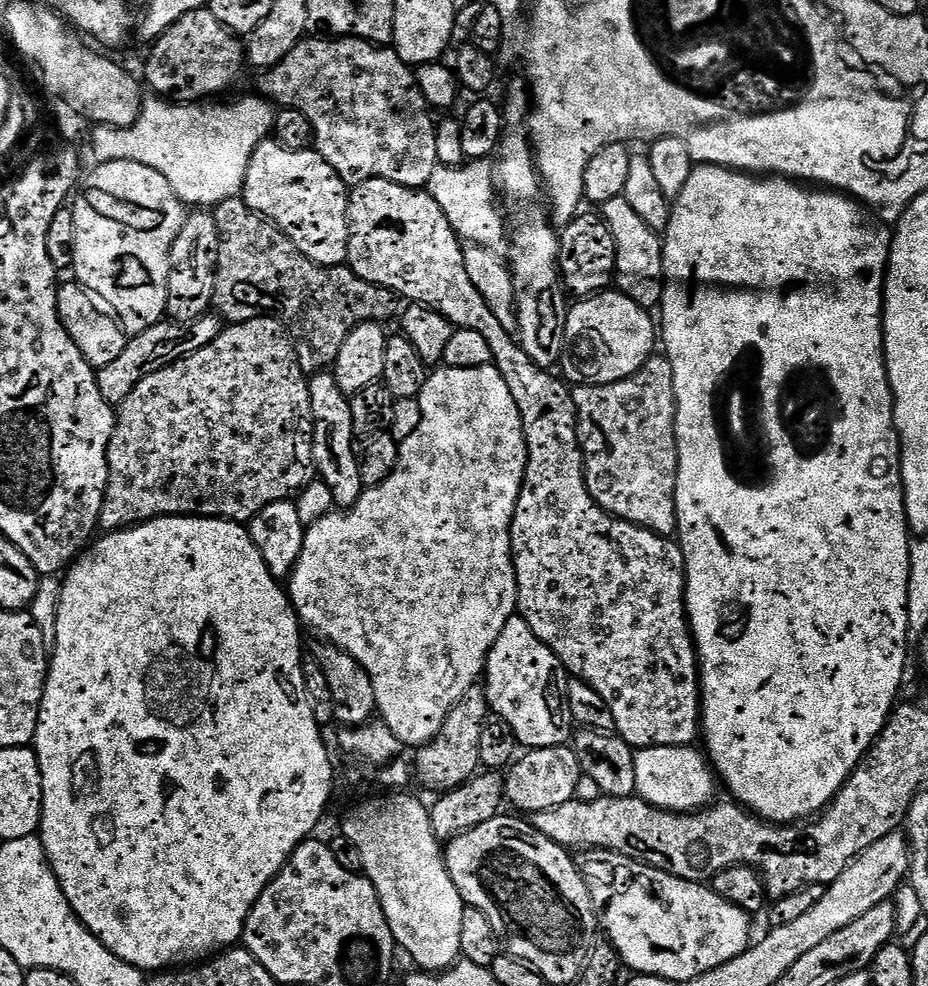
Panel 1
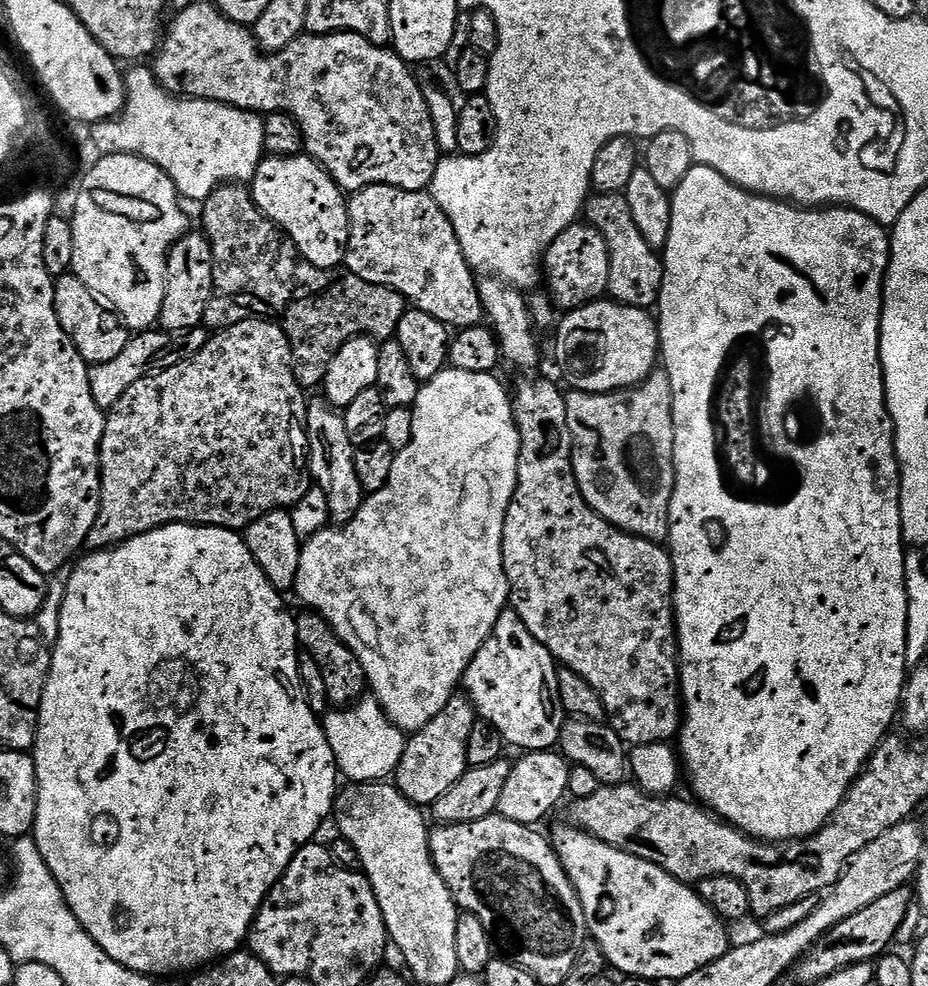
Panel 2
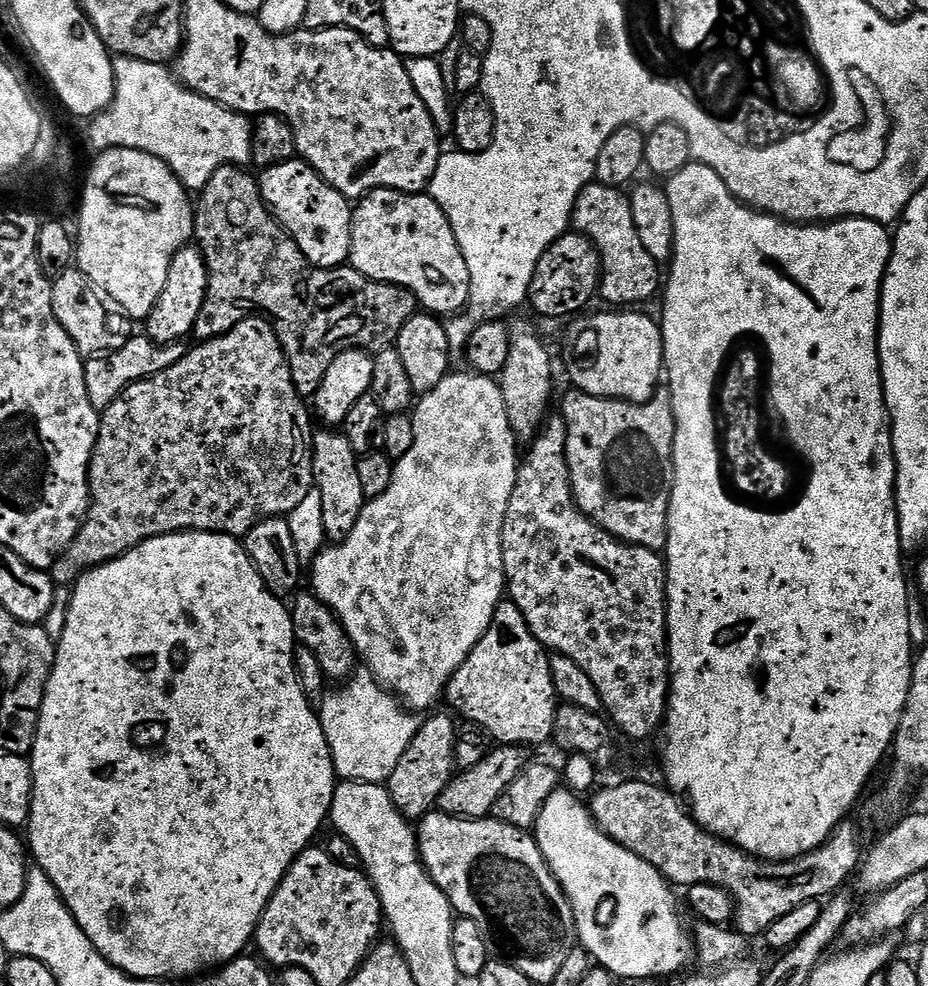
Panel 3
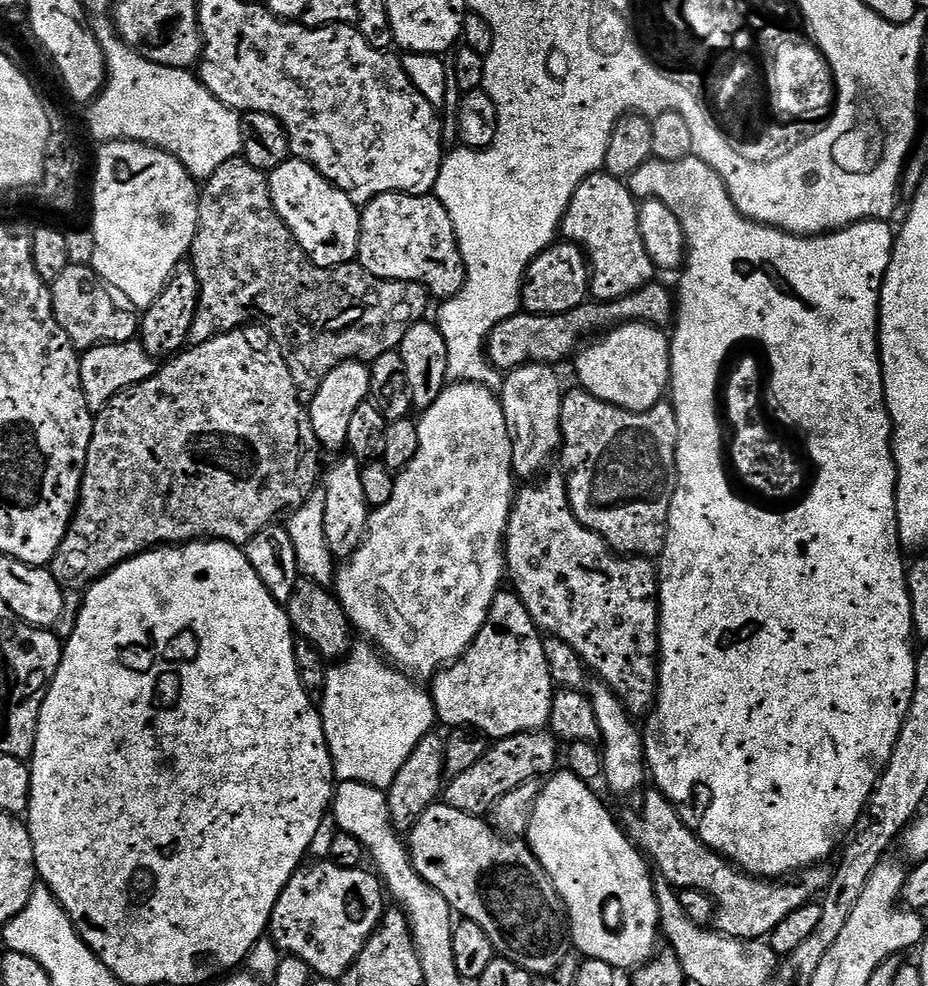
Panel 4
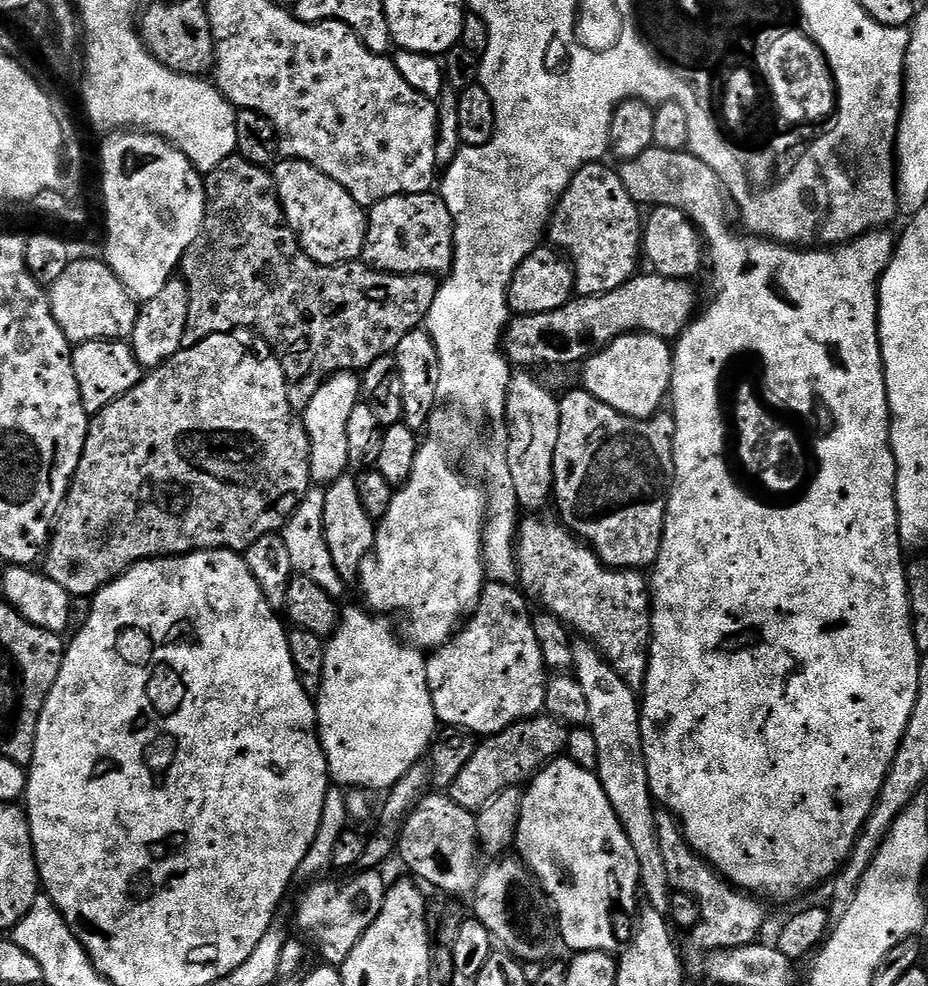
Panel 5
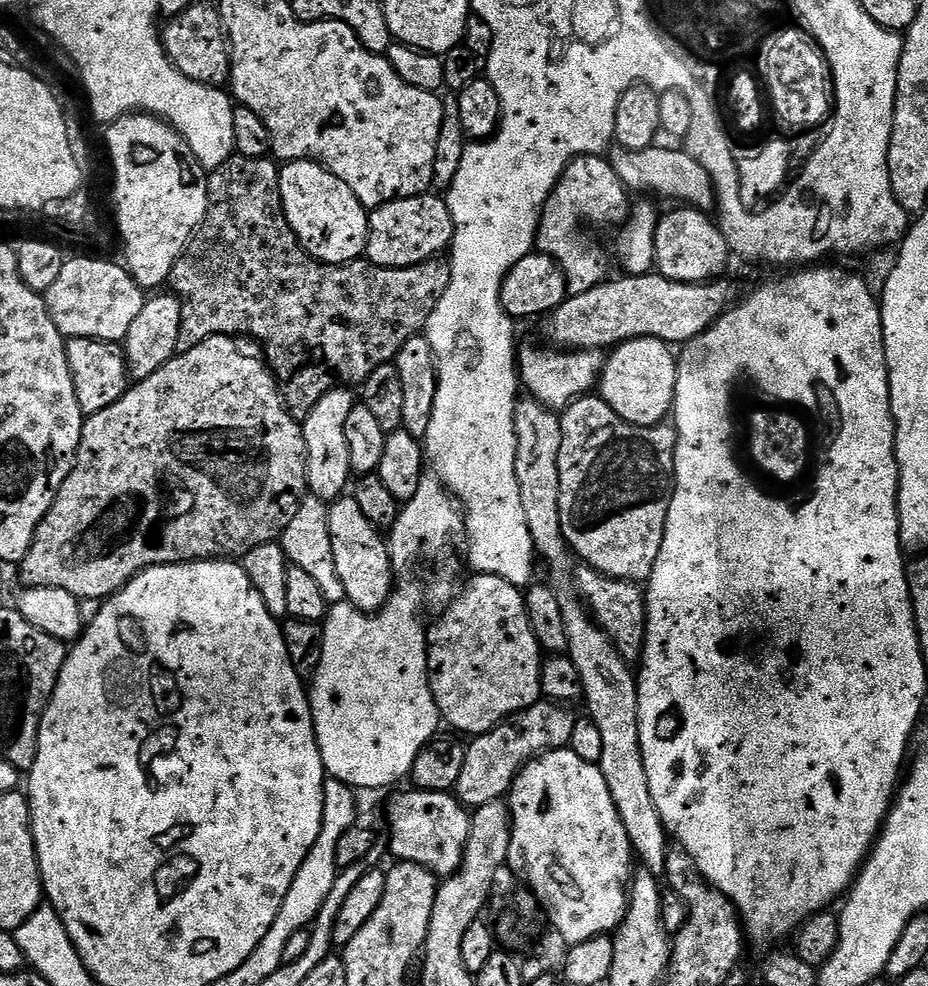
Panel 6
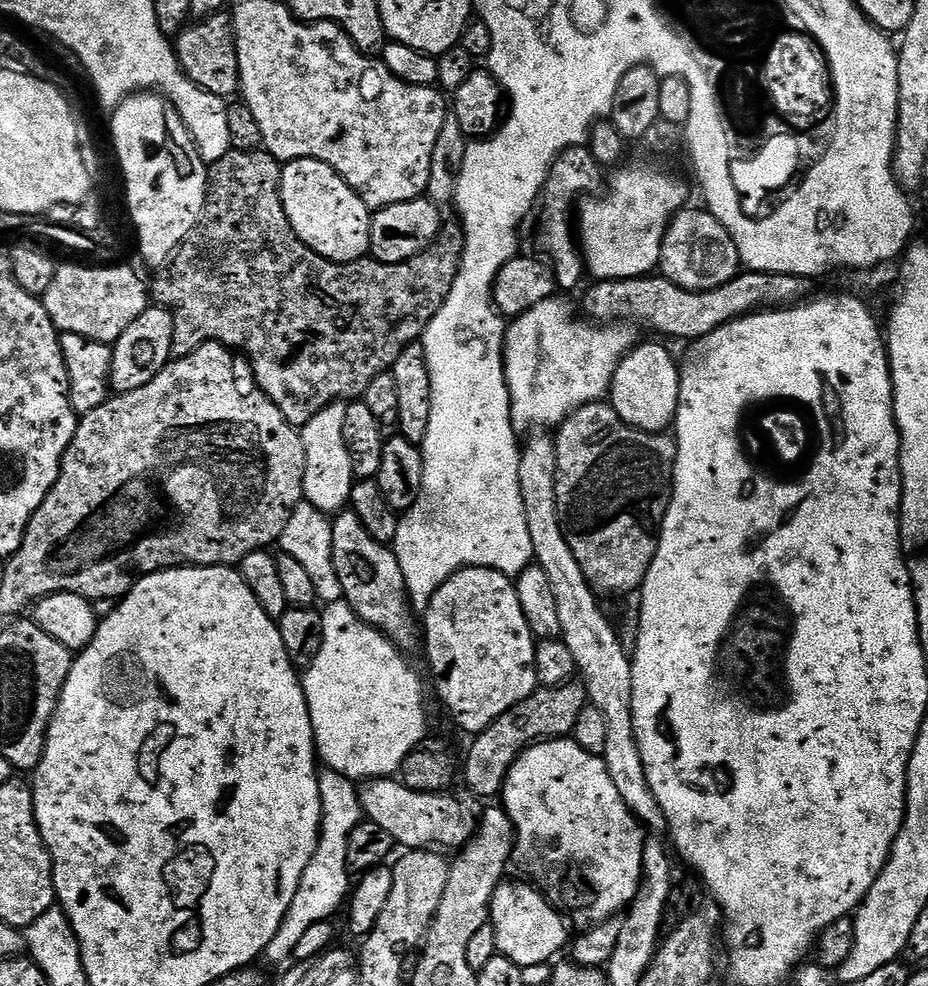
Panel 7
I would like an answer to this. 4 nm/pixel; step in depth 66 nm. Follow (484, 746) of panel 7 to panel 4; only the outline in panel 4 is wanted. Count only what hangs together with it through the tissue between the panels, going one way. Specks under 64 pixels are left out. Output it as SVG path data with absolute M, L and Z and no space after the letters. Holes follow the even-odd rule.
M548 730L523 732L489 743L486 754L482 754L466 774L451 777L442 792L443 803L454 806L454 810L462 810L462 814L487 817L502 794L514 790L514 786L522 786L522 782L547 777L557 767L555 764L559 756L561 759L561 745Z

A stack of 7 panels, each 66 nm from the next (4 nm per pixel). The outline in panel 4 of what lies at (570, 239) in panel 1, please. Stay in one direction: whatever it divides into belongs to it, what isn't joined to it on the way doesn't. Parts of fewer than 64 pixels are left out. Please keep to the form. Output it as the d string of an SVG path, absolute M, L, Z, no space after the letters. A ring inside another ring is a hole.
M553 242L530 262L520 288L520 302L525 313L553 316L569 312L585 303L590 296L590 269L584 249L571 242Z

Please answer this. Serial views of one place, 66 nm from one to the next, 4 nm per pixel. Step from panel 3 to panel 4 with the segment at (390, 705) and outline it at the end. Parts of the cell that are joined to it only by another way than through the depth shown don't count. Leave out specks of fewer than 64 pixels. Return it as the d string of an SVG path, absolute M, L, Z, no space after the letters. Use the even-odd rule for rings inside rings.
M353 643L348 655L327 669L324 690L319 701L320 721L324 723L324 737L328 753L332 755L332 771L337 781L365 783L386 790L402 770L406 758L414 754L414 746L422 742L437 727L436 707L431 695L419 688L407 672L393 666L371 643Z

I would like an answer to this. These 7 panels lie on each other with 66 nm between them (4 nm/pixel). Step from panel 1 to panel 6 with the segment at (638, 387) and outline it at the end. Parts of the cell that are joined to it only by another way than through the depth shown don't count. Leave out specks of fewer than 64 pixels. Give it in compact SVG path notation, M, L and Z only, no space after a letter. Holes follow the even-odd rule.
M589 394L578 400L573 400L567 408L563 409L560 416L562 426L562 450L558 450L558 482L560 493L558 494L558 510L562 518L562 534L569 549L581 556L587 567L600 572L603 576L609 576L615 580L631 580L633 582L647 582L654 570L654 562L658 562L658 550L662 550L662 538L666 530L666 518L672 501L672 490L676 479L676 430L671 423L656 424L652 428L634 426L626 422L599 395Z

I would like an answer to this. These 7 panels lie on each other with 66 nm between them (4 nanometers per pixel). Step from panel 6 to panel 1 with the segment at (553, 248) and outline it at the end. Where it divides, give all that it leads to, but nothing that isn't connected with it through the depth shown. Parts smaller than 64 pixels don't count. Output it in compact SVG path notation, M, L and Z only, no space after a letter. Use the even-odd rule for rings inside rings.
M624 196L610 198L602 206L602 215L616 247L615 287L638 306L652 310L664 299L664 246L661 237L650 230L626 202Z

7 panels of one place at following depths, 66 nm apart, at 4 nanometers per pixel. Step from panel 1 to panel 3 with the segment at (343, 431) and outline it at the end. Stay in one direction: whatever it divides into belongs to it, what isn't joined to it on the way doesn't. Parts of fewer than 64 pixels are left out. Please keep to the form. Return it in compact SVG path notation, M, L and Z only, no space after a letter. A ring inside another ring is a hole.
M340 430L317 431L312 437L312 479L314 487L322 494L322 518L326 521L329 541L339 542L347 538L350 530L358 526L358 518L366 503L358 478L356 451Z

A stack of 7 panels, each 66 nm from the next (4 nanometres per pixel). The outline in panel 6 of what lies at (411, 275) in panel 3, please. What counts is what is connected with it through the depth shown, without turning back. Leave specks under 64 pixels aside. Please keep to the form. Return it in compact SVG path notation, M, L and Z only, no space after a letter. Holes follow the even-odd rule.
M425 194L423 196L411 196L401 200L391 200L381 208L371 209L368 217L368 247L366 259L370 264L376 264L380 268L405 268L421 264L427 260L437 259L440 251L447 249L452 242L452 219L448 209L447 199L440 194Z

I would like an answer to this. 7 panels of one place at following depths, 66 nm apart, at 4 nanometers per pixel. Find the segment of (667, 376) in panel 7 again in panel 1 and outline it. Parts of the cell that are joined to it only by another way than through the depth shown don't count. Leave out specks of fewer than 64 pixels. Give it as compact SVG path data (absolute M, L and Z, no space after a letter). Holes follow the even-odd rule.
M619 290L598 292L595 296L577 299L573 304L576 305L567 309L564 318L564 345L558 365L563 379L569 385L597 388L622 382L637 372L657 351L658 324L653 313L626 298Z

